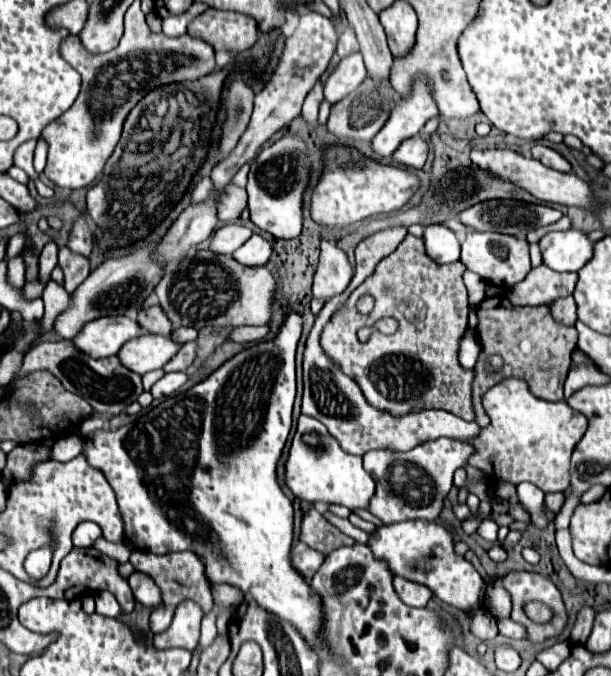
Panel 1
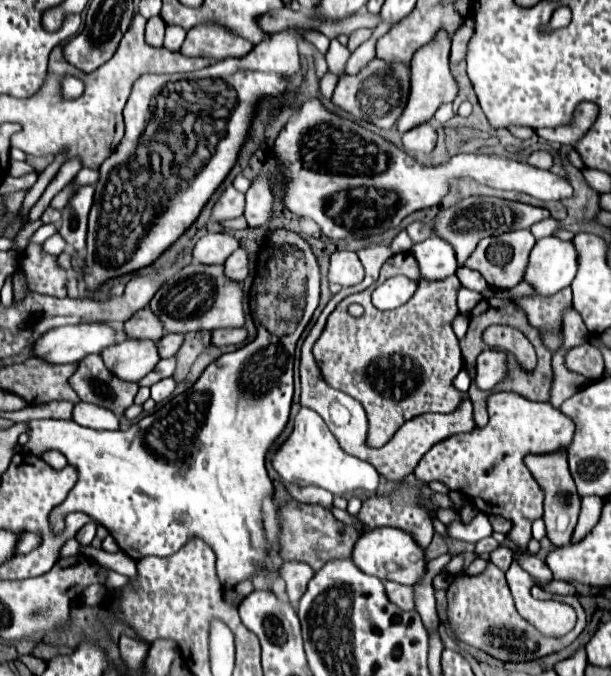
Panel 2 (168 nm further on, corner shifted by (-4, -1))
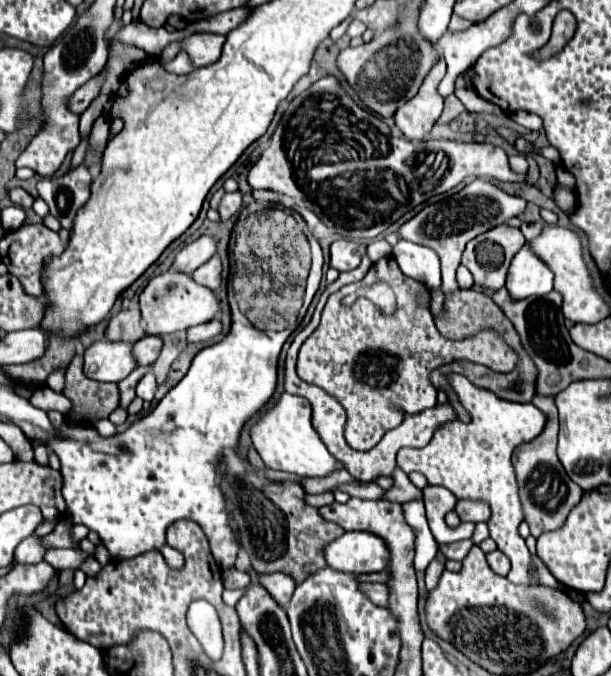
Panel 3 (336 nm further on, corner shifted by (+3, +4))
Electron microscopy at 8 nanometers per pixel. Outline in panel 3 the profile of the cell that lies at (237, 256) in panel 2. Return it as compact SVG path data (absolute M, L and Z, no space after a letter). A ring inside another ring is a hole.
M214 255L210 261L206 261L202 267L198 267L198 269L192 273L192 279L194 279L198 285L204 285L204 287L216 291L216 289L220 287L220 283L222 283L220 271L222 271L220 259L218 259L218 255Z

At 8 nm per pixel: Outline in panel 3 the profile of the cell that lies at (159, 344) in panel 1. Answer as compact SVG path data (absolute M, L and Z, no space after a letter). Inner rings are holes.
M100 339L84 353L84 375L100 383L118 383L136 369L130 343Z

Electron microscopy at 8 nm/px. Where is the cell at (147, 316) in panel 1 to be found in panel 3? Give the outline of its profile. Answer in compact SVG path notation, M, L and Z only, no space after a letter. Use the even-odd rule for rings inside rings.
M124 309L118 315L114 315L106 327L106 339L108 341L124 341L124 343L136 343L140 337L144 337L144 329L140 325L140 311L138 309Z

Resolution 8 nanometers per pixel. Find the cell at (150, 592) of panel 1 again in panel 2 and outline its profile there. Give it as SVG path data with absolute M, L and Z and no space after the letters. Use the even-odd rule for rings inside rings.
M85 546L81 552L83 552L85 556L89 556L91 560L95 560L95 562L99 562L99 564L103 564L103 566L107 566L107 568L119 572L119 574L129 576L133 582L137 580L137 566L135 566L135 560L129 558L129 556L123 554L123 552L109 554L109 552L105 552L105 550L95 550L95 548L89 548L89 546Z

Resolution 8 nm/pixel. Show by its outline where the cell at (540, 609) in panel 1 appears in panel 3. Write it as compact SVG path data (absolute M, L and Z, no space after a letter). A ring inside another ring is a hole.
M450 373L448 383L452 385L464 409L470 413L470 423L448 421L434 431L428 447L402 447L398 451L398 465L406 473L422 473L428 485L442 485L450 489L458 499L484 499L486 503L490 503L492 517L488 519L488 531L490 537L496 541L498 549L512 561L508 579L512 583L532 585L532 555L524 539L518 535L518 525L524 521L524 515L520 511L518 485L512 467L512 451L520 443L538 437L546 425L546 417L532 403L504 401L494 393L488 393L486 389L472 385L464 375Z

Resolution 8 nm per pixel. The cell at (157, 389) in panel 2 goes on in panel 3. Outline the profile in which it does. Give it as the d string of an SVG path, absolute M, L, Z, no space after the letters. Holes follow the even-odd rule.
M148 371L148 373L140 379L140 383L136 385L136 395L138 395L140 399L144 399L144 401L152 401L156 387L158 387L158 385L156 385L156 379L154 379L154 375Z

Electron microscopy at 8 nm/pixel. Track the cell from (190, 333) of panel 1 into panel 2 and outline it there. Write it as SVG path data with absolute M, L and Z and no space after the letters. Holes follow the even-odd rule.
M165 334L159 340L159 354L161 358L171 358L177 354L177 350L183 344L183 334Z

